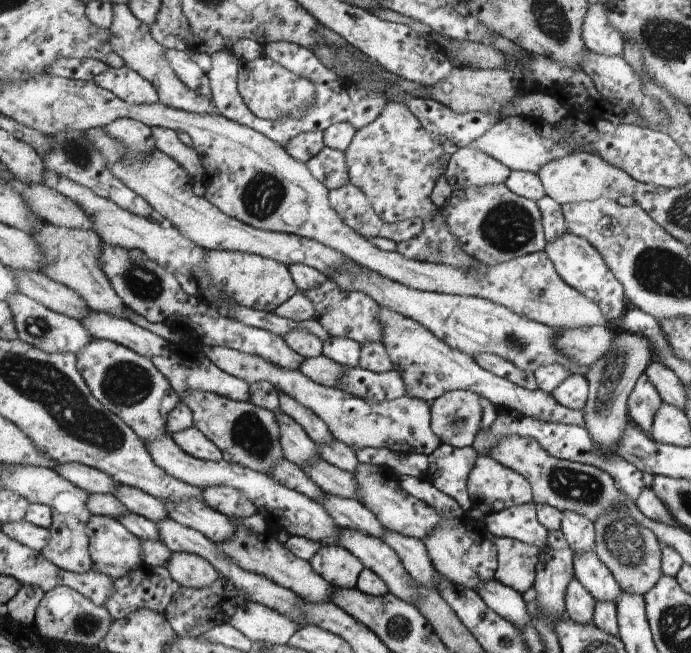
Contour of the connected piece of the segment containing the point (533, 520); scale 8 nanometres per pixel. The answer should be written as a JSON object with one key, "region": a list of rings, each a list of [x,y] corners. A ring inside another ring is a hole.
{"region":[[[535,502],[490,514],[485,524],[496,538],[509,537],[539,548],[546,543],[549,534],[548,528],[538,519]]]}

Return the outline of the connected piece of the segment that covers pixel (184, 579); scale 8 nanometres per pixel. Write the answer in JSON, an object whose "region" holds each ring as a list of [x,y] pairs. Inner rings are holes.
{"region":[[[172,551],[166,567],[171,571],[172,577],[186,587],[210,587],[221,578],[214,564],[197,553]]]}

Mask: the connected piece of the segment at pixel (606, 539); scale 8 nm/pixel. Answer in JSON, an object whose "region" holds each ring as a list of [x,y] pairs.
{"region":[[[617,505],[610,513],[600,516],[594,523],[595,549],[601,560],[611,569],[623,591],[645,597],[664,575],[662,544],[657,534],[635,520],[632,509],[625,505]]]}

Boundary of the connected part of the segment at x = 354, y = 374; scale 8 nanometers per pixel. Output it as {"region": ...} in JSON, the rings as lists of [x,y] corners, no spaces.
{"region":[[[357,366],[346,372],[340,387],[370,401],[393,400],[409,395],[402,374],[397,370],[376,373]]]}

